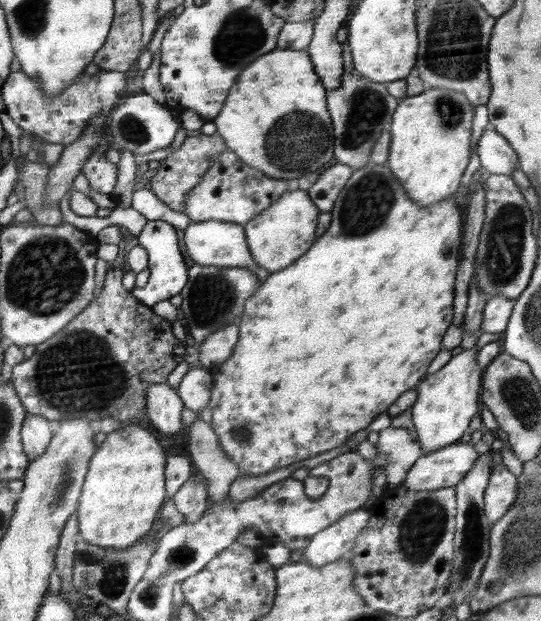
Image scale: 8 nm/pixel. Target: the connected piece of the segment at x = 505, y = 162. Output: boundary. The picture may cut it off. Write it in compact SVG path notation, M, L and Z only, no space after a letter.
M488 125L477 143L480 166L488 174L511 175L520 168L519 156L504 135Z

